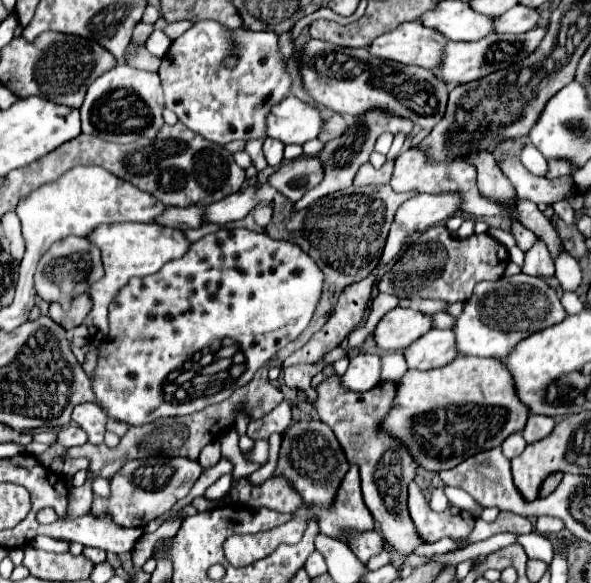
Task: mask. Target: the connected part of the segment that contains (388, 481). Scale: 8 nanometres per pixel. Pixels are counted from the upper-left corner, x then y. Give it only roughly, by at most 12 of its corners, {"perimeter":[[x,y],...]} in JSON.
{"perimeter":[[333,375],[315,409],[365,505],[401,555],[421,543],[407,513],[417,473],[405,443],[381,425],[397,385],[359,393]]}

